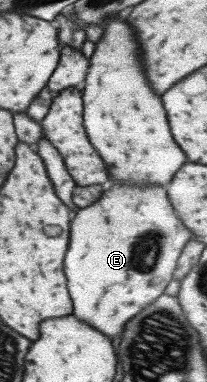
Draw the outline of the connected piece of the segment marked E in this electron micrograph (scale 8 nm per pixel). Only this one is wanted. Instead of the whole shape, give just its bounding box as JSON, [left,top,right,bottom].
[64,183,191,338]

